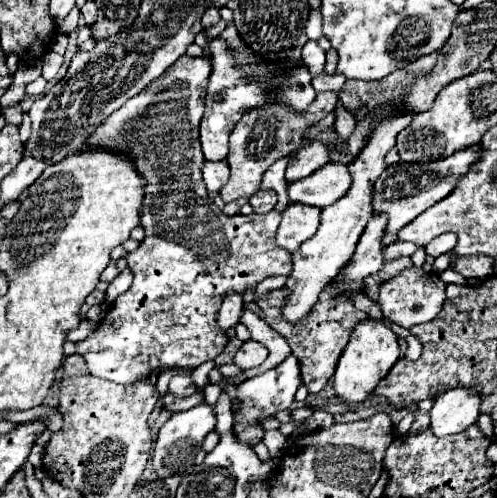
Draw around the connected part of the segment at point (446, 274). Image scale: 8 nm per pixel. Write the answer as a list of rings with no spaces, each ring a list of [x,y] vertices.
[[[450,261],[448,269],[444,270],[440,276],[442,276],[442,280],[446,282],[446,284],[458,284],[464,286],[464,284],[468,284],[468,280],[461,279],[460,274],[456,274],[456,272],[452,268],[452,264],[454,261]]]

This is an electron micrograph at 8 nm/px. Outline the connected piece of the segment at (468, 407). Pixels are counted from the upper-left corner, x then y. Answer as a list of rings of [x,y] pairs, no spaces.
[[[454,388],[444,392],[434,400],[430,410],[430,430],[438,438],[464,432],[468,426],[476,424],[480,416],[480,396],[478,390]]]

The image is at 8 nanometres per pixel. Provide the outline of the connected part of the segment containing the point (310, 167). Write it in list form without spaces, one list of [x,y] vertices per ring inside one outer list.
[[[314,140],[306,146],[302,146],[288,162],[286,168],[286,180],[302,180],[310,176],[314,170],[322,168],[330,160],[330,146],[326,146],[320,140]]]

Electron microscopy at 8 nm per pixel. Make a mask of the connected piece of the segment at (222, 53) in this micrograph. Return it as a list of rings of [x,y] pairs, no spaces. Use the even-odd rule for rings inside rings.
[[[230,22],[220,36],[210,40],[210,60],[212,60],[212,74],[208,78],[208,84],[212,92],[206,94],[206,100],[204,100],[206,110],[200,122],[200,142],[202,142],[202,152],[206,160],[226,158],[228,136],[234,130],[234,126],[242,120],[242,116],[248,114],[250,110],[262,108],[268,102],[278,102],[290,110],[302,112],[316,98],[316,90],[312,88],[312,82],[310,82],[312,76],[304,62],[280,68],[276,66],[276,62],[272,64],[262,60],[240,38],[234,22]],[[274,86],[284,86],[284,90]]]

